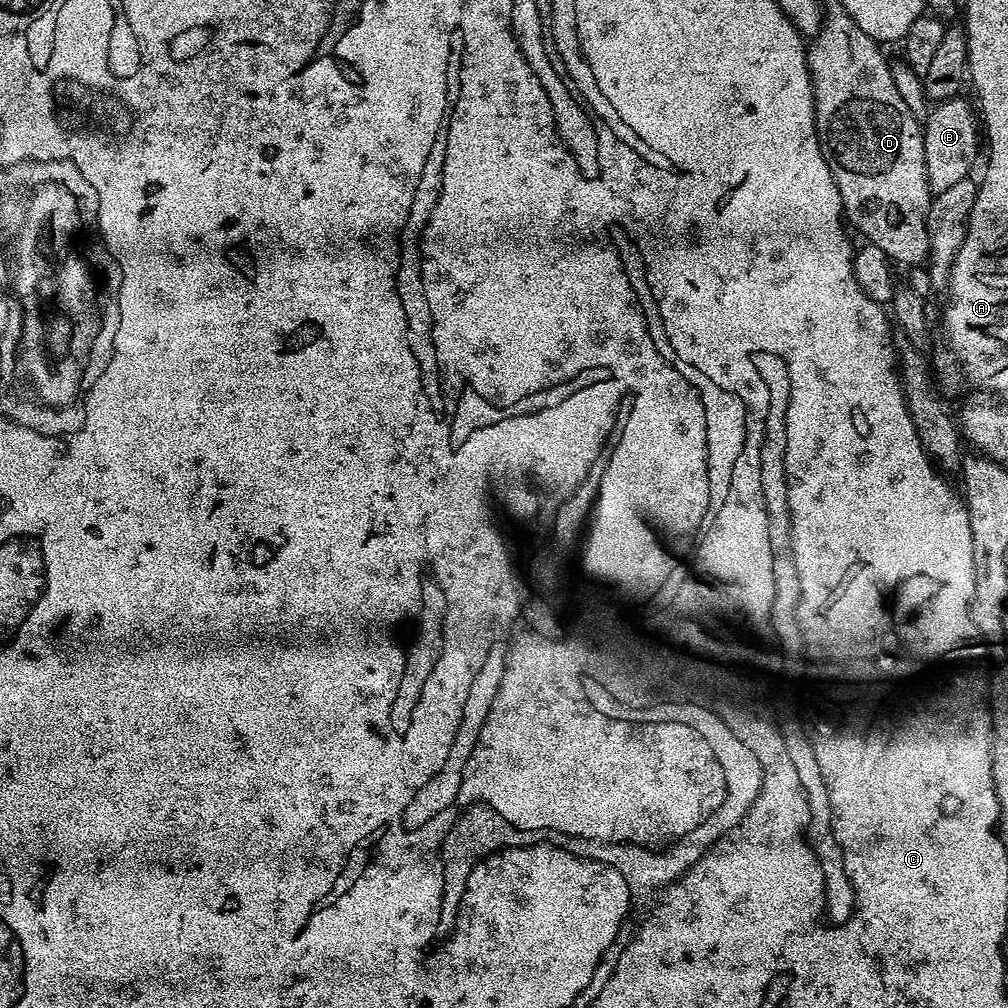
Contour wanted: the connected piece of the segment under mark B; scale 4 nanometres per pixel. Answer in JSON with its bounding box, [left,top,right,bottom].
[922,95,982,193]

